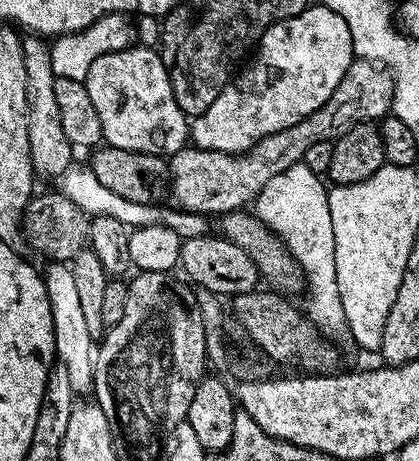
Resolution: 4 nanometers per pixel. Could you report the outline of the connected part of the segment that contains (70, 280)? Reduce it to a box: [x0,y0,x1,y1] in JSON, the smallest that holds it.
[43,263,95,394]

